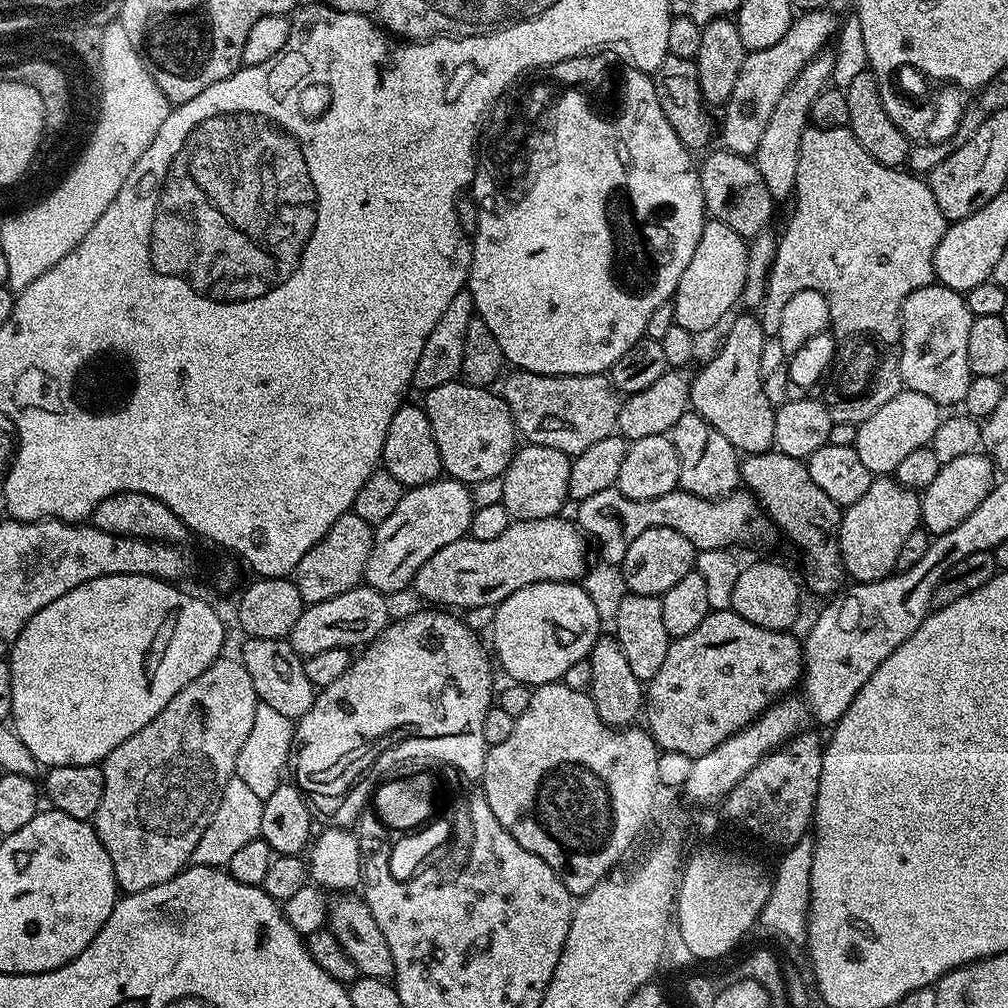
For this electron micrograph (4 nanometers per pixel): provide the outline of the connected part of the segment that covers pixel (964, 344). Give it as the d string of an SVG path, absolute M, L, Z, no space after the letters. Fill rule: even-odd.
M939 282L927 284L906 297L900 311L898 355L907 391L926 394L941 406L963 405L973 377L968 357L973 319L967 299Z

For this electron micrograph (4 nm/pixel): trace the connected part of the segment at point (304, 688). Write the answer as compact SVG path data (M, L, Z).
M253 636L247 637L243 642L245 644L240 648L238 659L250 674L259 702L273 707L293 722L299 721L316 701L317 689L313 688L310 678L306 678L306 666L292 643L287 638L275 640Z

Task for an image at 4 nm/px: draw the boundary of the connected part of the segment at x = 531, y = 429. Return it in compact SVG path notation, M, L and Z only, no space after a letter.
M519 370L511 374L503 377L502 395L516 421L517 433L527 443L554 446L571 458L616 432L622 400L607 375L543 376Z

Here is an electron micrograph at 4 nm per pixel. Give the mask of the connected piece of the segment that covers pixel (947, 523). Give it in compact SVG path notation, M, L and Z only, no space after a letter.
M980 450L962 454L962 458L954 458L954 462L941 464L934 482L930 482L930 486L923 488L920 496L920 522L924 531L933 537L938 537L954 530L958 522L974 514L978 506L982 506L985 498L992 493L997 480L996 465Z

